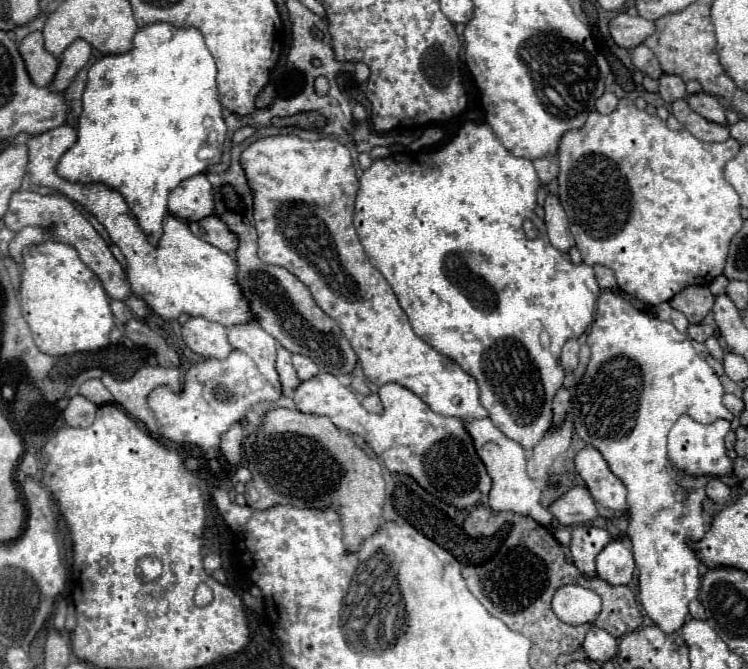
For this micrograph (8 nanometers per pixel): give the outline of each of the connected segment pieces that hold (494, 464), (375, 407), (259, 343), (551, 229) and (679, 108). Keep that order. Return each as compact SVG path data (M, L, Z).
M488 417L464 421L464 427L466 427L468 435L472 437L474 449L478 453L478 457L482 459L482 463L486 465L488 475L492 477L490 507L494 511L514 511L518 515L528 515L542 525L552 525L552 521L554 521L552 513L538 503L540 487L536 487L534 481L526 475L526 453L524 453L524 449L518 443L514 443L512 439L506 439L506 435L502 435L492 425L492 421Z
M376 393L364 397L362 405L364 405L370 413L374 413L374 415L382 415L382 411L384 411L384 405L382 405L382 401L380 401L380 397L378 397Z
M240 323L240 325L230 327L228 341L234 349L252 357L254 363L258 365L260 373L274 387L280 389L278 373L274 369L274 359L276 359L276 349L278 349L278 341L274 337L270 337L266 331L262 331L256 323Z
M552 193L546 195L544 201L544 211L546 211L546 227L548 227L548 239L554 247L558 247L560 251L568 251L574 245L574 237L570 233L568 227L568 217L560 205L560 199Z
M684 99L674 101L670 105L670 109L672 109L672 115L684 125L684 129L702 141L726 141L730 137L728 125L718 125L718 123L706 121L702 115L692 111Z

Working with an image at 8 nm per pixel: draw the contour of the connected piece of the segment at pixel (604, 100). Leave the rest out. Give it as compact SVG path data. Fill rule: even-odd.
M602 95L602 97L596 101L596 109L598 109L600 113L610 113L610 111L614 111L616 105L618 105L616 95Z

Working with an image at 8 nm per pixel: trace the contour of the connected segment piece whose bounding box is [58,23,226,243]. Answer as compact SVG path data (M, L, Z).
M152 23L152 25L140 27L138 33L134 35L134 47L130 51L126 51L122 55L104 55L88 69L88 83L86 83L86 89L82 95L82 103L84 103L84 111L78 119L78 141L60 159L58 175L62 175L68 181L78 181L78 183L104 183L110 189L118 191L126 199L130 211L136 215L138 225L144 229L144 233L150 237L150 241L156 243L162 235L162 219L168 213L168 209L166 209L168 193L182 179L204 173L208 165L218 163L220 155L222 155L222 145L226 139L226 123L222 117L222 103L218 99L218 87L216 87L216 63L204 43L202 33L196 27L176 27L172 23Z

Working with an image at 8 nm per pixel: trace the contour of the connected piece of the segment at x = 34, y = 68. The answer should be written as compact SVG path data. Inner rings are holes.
M34 31L24 37L20 43L20 55L26 63L26 69L30 71L30 77L40 87L48 87L54 81L54 75L58 71L60 61L44 49L44 35L42 31Z

